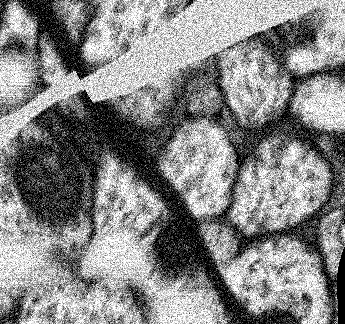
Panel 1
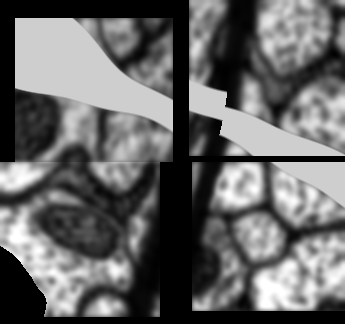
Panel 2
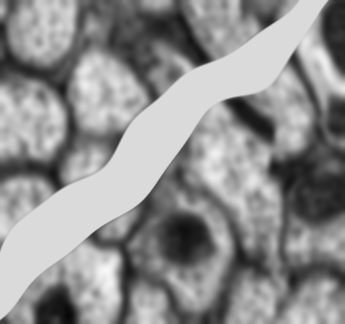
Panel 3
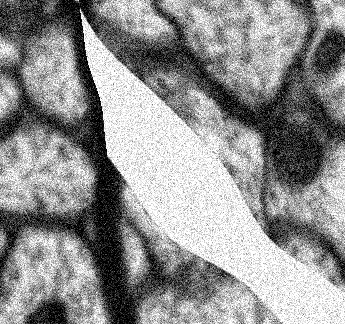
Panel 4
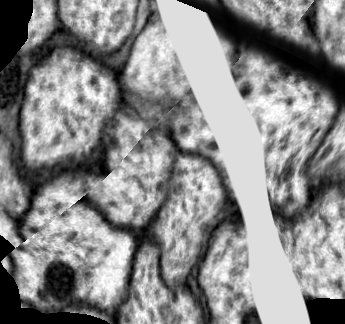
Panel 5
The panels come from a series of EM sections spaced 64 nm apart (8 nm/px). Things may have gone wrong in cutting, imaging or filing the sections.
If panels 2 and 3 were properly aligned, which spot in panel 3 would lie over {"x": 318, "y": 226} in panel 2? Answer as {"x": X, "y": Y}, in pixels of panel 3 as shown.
{"x": 27, "y": 173}

